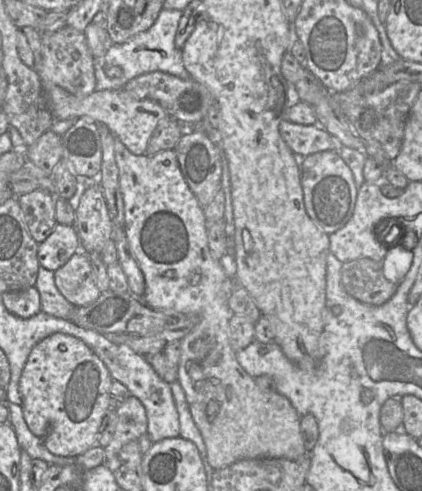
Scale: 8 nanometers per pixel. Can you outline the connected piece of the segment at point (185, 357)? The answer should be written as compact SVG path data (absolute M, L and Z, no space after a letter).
M115 138L114 152L124 203L124 229L145 280L141 300L152 309L198 318L193 329L180 340L177 381L204 441L208 463L214 470L219 470L244 459L297 460L306 455L308 452L300 430L301 417L291 402L277 391L259 388L254 378L240 366L230 345L229 321L234 313L228 306L228 299L233 291L234 278L226 275L220 262L210 252L204 208L185 181L174 149L149 156L135 155Z

